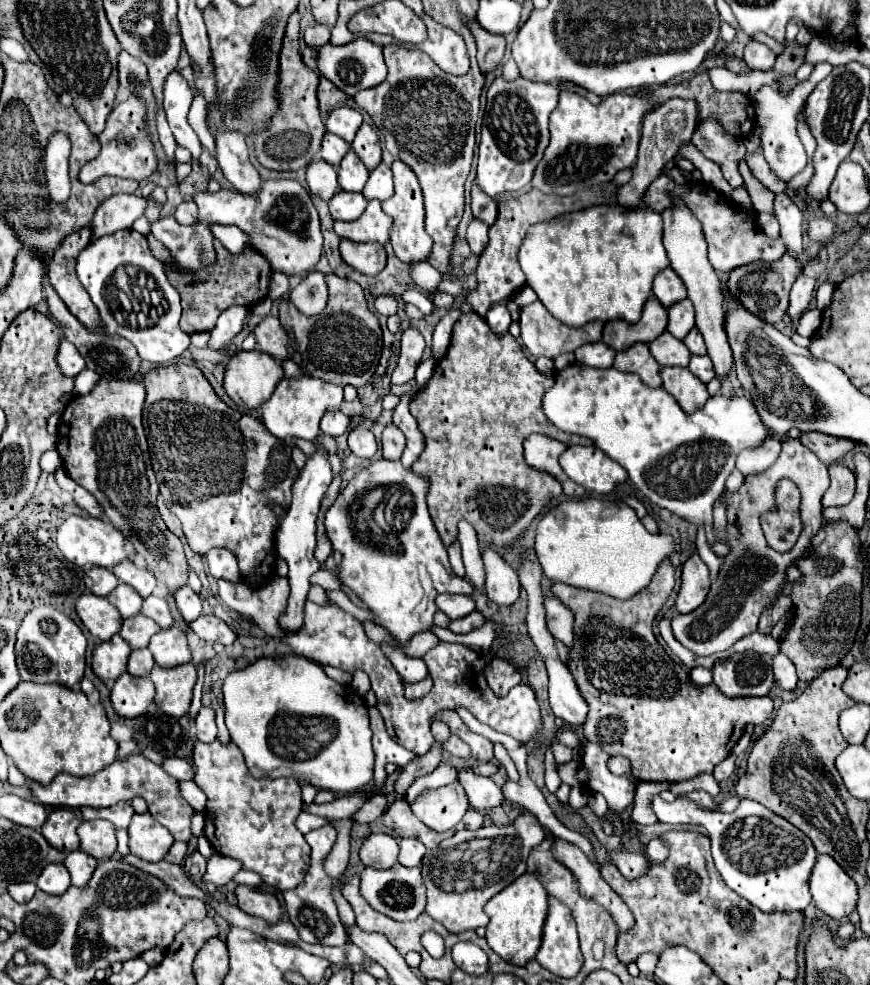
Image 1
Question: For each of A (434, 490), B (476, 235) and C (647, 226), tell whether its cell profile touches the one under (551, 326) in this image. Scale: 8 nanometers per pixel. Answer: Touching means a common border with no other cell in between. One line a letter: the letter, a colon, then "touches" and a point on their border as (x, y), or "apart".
A: touches (528, 354)
B: apart
C: touches (565, 323)

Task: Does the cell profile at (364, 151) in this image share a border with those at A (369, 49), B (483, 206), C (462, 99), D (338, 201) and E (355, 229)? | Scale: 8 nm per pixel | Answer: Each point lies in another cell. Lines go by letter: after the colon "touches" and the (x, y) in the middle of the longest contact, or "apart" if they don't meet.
A: apart
B: apart
C: touches (378, 133)
D: apart
E: apart

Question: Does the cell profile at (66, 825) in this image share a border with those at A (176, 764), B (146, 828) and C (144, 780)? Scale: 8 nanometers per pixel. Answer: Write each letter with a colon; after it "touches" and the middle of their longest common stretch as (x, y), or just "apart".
A: apart
B: apart
C: touches (61, 806)

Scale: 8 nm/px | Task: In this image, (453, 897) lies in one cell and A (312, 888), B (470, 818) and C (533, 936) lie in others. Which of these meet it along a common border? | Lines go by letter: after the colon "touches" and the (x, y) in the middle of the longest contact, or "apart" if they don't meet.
A: apart
B: touches (471, 829)
C: touches (496, 894)

